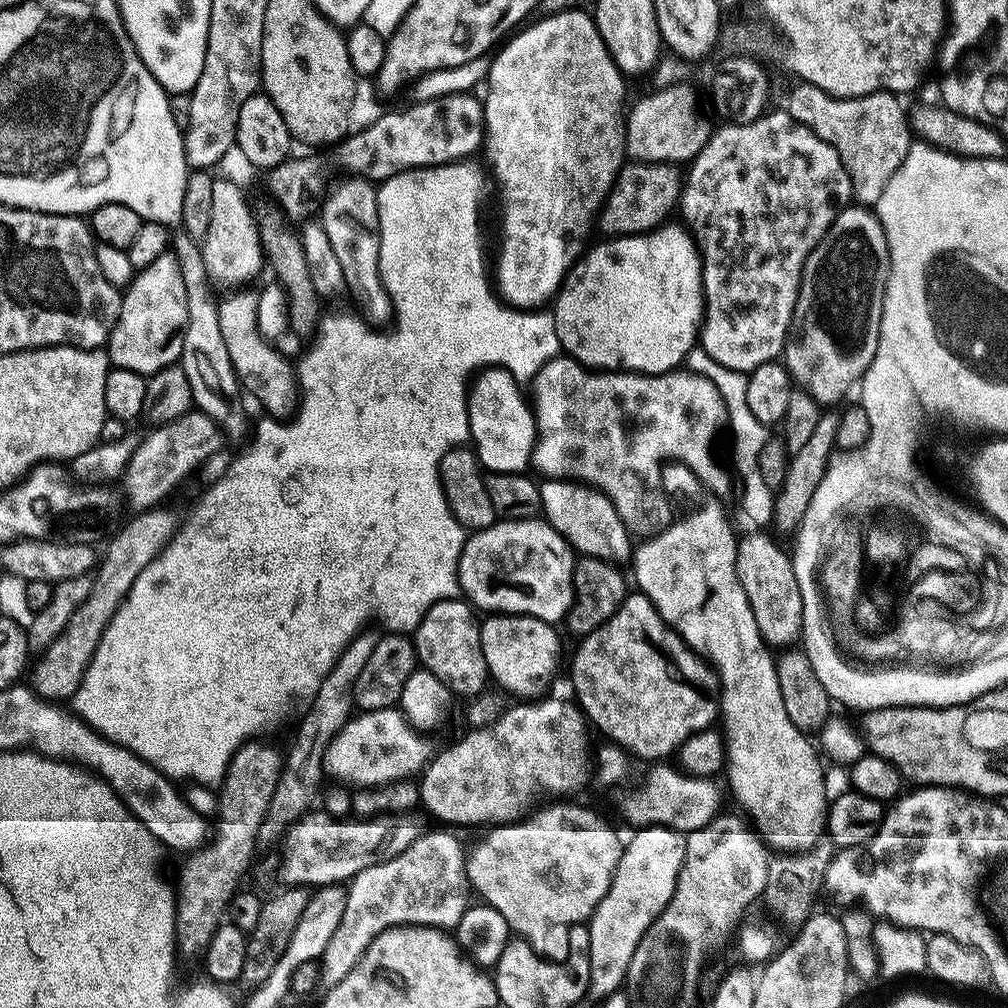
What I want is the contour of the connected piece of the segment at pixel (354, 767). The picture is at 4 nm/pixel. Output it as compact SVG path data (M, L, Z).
M399 707L383 708L353 715L338 730L324 755L324 771L340 786L352 790L380 789L407 781L420 774L434 755L434 747L425 733L404 716Z

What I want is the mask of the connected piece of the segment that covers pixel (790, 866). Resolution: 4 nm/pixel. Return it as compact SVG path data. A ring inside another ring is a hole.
M823 834L808 848L773 855L766 890L762 897L763 903L768 903L769 908L777 912L786 923L792 924L791 926L803 924L813 915L812 903L815 902L816 895L821 895L824 875L837 851L836 843L827 834Z

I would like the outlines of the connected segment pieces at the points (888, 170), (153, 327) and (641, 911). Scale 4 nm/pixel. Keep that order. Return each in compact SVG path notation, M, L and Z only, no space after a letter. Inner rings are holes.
M793 83L788 92L786 111L790 118L802 122L822 142L830 142L850 174L852 194L860 206L874 206L886 190L886 182L894 178L894 170L902 166L910 146L914 143L914 133L910 127L910 116L899 104L897 97L890 92L875 92L854 98L831 96L813 84Z
M175 251L164 252L150 266L139 269L131 284L123 289L120 313L106 341L108 359L115 367L134 370L139 376L149 377L166 366L177 363L182 354L182 338L186 330L186 285L182 283L182 270L178 270Z
M638 828L631 833L633 836L627 837L626 843L623 845L620 861L614 870L614 878L610 882L610 890L602 898L602 902L598 902L598 906L592 911L590 919L587 921L586 927L588 930L588 942L586 951L588 953L588 961L590 962L590 978L592 983L588 985L588 996L593 1001L599 1002L605 1000L610 994L621 991L625 987L628 979L628 971L630 970L630 958L634 958L634 950L638 950L638 942L642 942L642 934L646 934L646 930L650 930L650 926L658 918L658 914L662 914L662 910L666 910L666 906L670 902L670 898L676 889L678 882L678 870L682 870L682 858L686 858L686 842L688 841L687 835L682 832L676 832L672 828Z

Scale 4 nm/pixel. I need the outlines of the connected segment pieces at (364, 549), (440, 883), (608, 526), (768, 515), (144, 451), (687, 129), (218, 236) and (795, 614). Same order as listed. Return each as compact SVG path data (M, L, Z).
M457 162L457 163L454 163L454 164L440 164L440 165L439 165L439 166L438 166L438 167L437 167L437 168L411 168L411 169L410 169L410 170L406 170L406 171L405 171L405 172L400 172L400 173L398 173L398 174L397 174L397 176L391 176L391 177L390 177L390 178L389 178L389 180L382 180L382 181L379 181L379 184L378 184L378 187L377 187L377 188L376 188L376 201L377 201L377 202L378 202L378 223L380 223L380 253L379 253L379 254L378 254L378 266L379 266L379 267L380 267L380 281L382 281L382 282L383 282L383 283L384 283L384 289L385 289L385 290L387 290L387 292L388 292L388 297L389 297L389 298L390 298L390 302L391 302L391 303L392 303L392 316L393 316L393 317L394 317L394 319L393 319L393 320L392 320L392 321L391 321L391 324L392 324L392 323L393 323L393 324L392 324L392 332L375 332L375 330L374 330L374 329L372 329L372 328L375 328L375 327L373 327L373 325L372 325L372 324L371 324L371 323L369 323L369 321L368 321L368 320L367 320L367 319L364 319L364 318L361 318L361 317L360 317L360 316L359 316L359 315L356 315L356 316L357 316L357 317L356 317L356 316L328 316L328 314L324 314L324 315L321 315L321 317L320 317L320 319L319 319L319 323L318 323L318 324L317 324L317 325L316 325L316 327L315 327L315 329L314 329L314 332L315 332L315 335L313 335L313 336L312 336L312 337L311 337L311 339L312 339L312 338L313 338L313 340L312 340L312 345L310 345L310 346L309 346L309 348L308 348L308 349L306 349L306 350L305 350L305 352L304 352L304 353L302 353L302 354L301 354L301 356L300 356L300 365L299 365L299 364L298 364L298 363L297 363L297 364L296 364L296 365L295 365L295 368L294 368L294 371L295 371L295 374L296 374L296 378L297 378L297 381L298 381L298 392L299 392L299 395L300 395L300 397L299 397L299 400L298 400L298 407L297 407L297 409L296 409L296 411L295 411L295 413L294 413L294 415L293 415L293 416L292 416L292 417L291 417L291 418L288 418L288 419L285 419L285 420L283 420L283 419L280 419L280 418L266 418L266 419L268 419L268 420L260 420L260 421L258 421L258 422L257 422L257 424L256 424L256 433L254 433L254 434L253 434L253 436L252 436L252 445L250 445L250 446L249 446L249 448L248 448L248 449L246 449L246 450L245 450L245 452L244 452L244 453L242 453L242 454L241 454L241 456L240 456L240 457L238 457L238 458L237 458L237 460L236 460L236 461L234 461L234 462L233 462L233 464L232 464L232 465L230 465L230 466L229 466L229 468L228 468L228 469L226 469L226 470L225 470L225 472L224 472L224 476L220 476L220 477L218 477L218 478L217 478L217 480L216 480L216 481L214 481L214 482L213 482L213 484L212 484L212 485L210 485L210 486L209 486L209 488L208 488L208 493L206 493L206 494L205 494L205 496L204 496L204 497L202 497L202 498L201 498L201 500L200 500L200 505L198 505L198 506L197 506L197 508L196 508L196 509L194 509L194 510L193 510L193 512L192 512L192 517L190 517L190 518L189 518L189 520L188 520L188 521L186 521L186 522L185 522L185 524L184 524L184 521L183 521L183 523L181 523L181 524L180 524L180 525L179 525L179 527L177 527L177 530L176 530L176 536L175 536L175 538L174 538L174 539L172 539L172 540L171 540L171 542L169 542L169 543L168 543L168 545L166 545L166 547L165 547L165 548L164 548L164 549L162 549L162 551L161 551L161 552L160 552L160 553L159 553L159 554L158 554L158 558L154 558L154 562L150 562L150 566L146 566L146 570L142 570L142 574L138 574L138 578L137 578L137 579L136 579L136 581L135 581L135 582L134 582L134 586L130 586L130 594L129 594L129 595L128 595L128 597L126 597L126 599L124 599L124 601L123 601L123 602L122 602L122 606L121 606L121 607L120 607L120 609L119 609L119 610L117 610L117 612L116 612L116 613L115 613L115 614L114 614L114 618L113 618L113 619L112 619L112 621L111 621L111 622L110 622L110 626L106 626L106 630L105 630L105 631L104 631L104 633L103 633L103 634L102 634L102 638L101 638L101 639L100 639L100 641L99 641L99 642L98 642L98 650L94 650L94 658L90 658L90 666L89 666L89 667L88 667L88 669L87 669L87 670L86 670L86 674L85 674L85 675L84 675L84 677L83 677L83 678L82 678L82 682L81 682L81 683L80 683L80 685L79 685L79 686L78 686L78 690L77 690L77 691L76 691L76 694L75 694L75 697L74 697L74 711L75 711L75 713L76 713L76 715L77 715L77 716L79 716L79 717L80 717L80 719L81 719L81 720L84 720L84 721L86 721L86 723L88 723L88 724L89 724L89 726L91 726L91 728L94 728L94 729L96 729L96 731L97 731L97 732L101 732L101 733L102 733L102 735L103 735L103 736L104 736L104 737L105 737L105 738L106 738L106 739L108 739L108 740L114 740L114 741L116 741L116 743L117 743L117 744L121 744L121 745L122 745L122 747L123 747L123 748L125 748L125 749L126 749L126 750L130 750L130 751L131 751L131 752L133 752L133 753L134 753L134 754L138 754L138 755L139 755L139 756L141 756L141 757L142 757L142 758L143 758L143 760L146 760L146 761L148 761L148 763L150 763L150 764L154 764L154 765L156 765L156 769L158 769L158 771L160 771L160 773L161 773L161 774L163 774L163 776L166 776L166 777L169 777L169 778L171 778L171 779L172 779L172 780L173 780L173 781L176 781L176 782L181 782L181 781L180 781L180 780L184 780L184 781L183 781L183 782L186 782L186 781L188 781L188 782L195 782L195 783L197 783L197 784L206 784L206 785L209 785L209 786L216 786L216 785L219 785L219 783L220 783L220 781L221 781L221 780L223 780L223 779L224 779L224 775L225 775L225 774L226 774L226 770L227 770L227 769L228 769L228 763L229 763L229 762L231 762L231 761L232 761L232 755L234 755L234 754L235 754L235 752L237 752L237 750L238 750L238 749L240 749L240 745L241 745L241 744L243 744L243 743L245 743L245 740L246 740L246 738L252 738L252 737L255 737L255 736L256 736L256 735L257 735L257 734L260 734L260 731L262 731L262 730L263 730L263 728L264 728L264 727L266 727L266 726L267 726L267 724L272 724L272 723L274 723L274 722L275 722L275 720L276 720L276 719L278 719L278 718L279 718L279 716L280 716L280 711L282 711L282 710L283 710L283 708L284 708L284 707L286 707L286 706L287 706L287 704L288 704L288 703L290 703L290 702L291 702L291 700L292 700L292 699L294 699L294 698L295 698L295 696L300 696L300 695L304 695L304 698L310 698L310 697L311 697L311 696L313 696L313 695L314 695L314 694L315 694L315 693L316 693L316 691L317 691L317 690L318 690L318 686L322 686L322 678L326 678L326 674L330 674L330 670L331 670L331 669L332 669L332 667L333 667L333 666L334 666L334 662L335 662L335 661L336 661L336 660L337 660L337 659L338 659L338 657L340 657L340 651L341 651L341 650L343 650L343 649L344 649L344 647L345 647L345 646L347 646L347 644L348 644L348 643L350 643L350 642L351 642L351 640L352 640L352 639L354 639L354 637L355 637L355 636L357 636L357 634L359 634L359 632L360 632L360 631L362 631L362 629L363 629L363 628L364 628L364 627L365 627L365 625L367 625L367 624L364 624L364 623L366 623L366 622L367 622L367 620L368 620L368 615L370 615L370 614L371 614L371 612L374 612L374 613L375 613L375 614L376 614L376 615L377 615L377 616L378 616L378 617L380 617L380 618L381 618L381 620L382 620L382 621L383 621L383 622L384 622L384 624L385 624L385 626L386 626L386 627L388 627L388 628L385 628L385 629L387 629L387 631L388 631L388 632L389 632L389 633L392 633L392 634L412 634L412 633L415 633L415 631L416 631L416 627L418 627L418 625L420 625L420 623L421 623L421 622L422 622L422 618L423 618L423 617L424 617L424 615L425 615L425 614L426 614L426 610L430 610L430 606L431 606L431 605L432 605L432 604L437 604L437 602L439 602L439 601L440 601L440 600L454 600L454 599L457 599L457 597L459 597L459 596L460 596L460 595L461 595L461 590L460 590L460 579L459 579L459 578L458 578L458 562L459 562L459 561L460 561L460 555L461 555L461 554L462 554L462 550L463 550L463 549L464 549L464 542L465 542L465 539L466 539L466 529L465 529L465 527L464 527L464 525L463 525L463 524L461 524L461 522L460 522L460 520L459 520L459 519L458 519L458 517L457 517L457 516L455 516L455 514L453 514L453 512L452 512L452 511L451 511L451 510L450 510L450 506L449 506L449 505L448 505L448 499L447 499L447 498L446 498L446 494L445 494L445 493L444 493L444 486L443 486L443 484L442 484L442 482L441 482L441 481L440 481L440 463L441 463L441 462L442 462L442 458L443 458L443 457L444 457L444 456L445 456L445 455L446 455L446 454L447 454L447 453L448 453L448 451L449 451L449 450L450 450L450 449L452 449L452 448L458 448L458 447L461 447L461 446L464 446L464 445L467 445L467 444L468 444L468 443L469 443L469 440L470 440L470 433L471 433L471 428L470 428L470 418L469 418L469 417L468 417L468 410L469 410L469 407L468 407L468 394L469 394L469 391L470 391L470 381L471 381L471 380L472 380L472 379L473 379L473 377L475 377L475 376L476 376L476 375L477 375L477 373L479 373L479 372L480 372L480 371L481 371L481 370L483 370L483 369L486 369L486 368L490 368L490 367L493 367L493 366L499 366L499 367L501 367L501 368L504 368L504 369L506 369L506 371L508 371L508 373L510 373L510 375L511 375L511 376L512 376L512 377L513 377L513 378L515 378L515 379L516 379L516 380L517 380L517 382L525 382L525 381L524 381L524 380L528 380L528 382L532 382L532 381L535 381L535 378L536 378L536 376L537 376L537 374L539 374L539 372L540 372L540 371L541 371L541 370L542 370L542 368L543 368L543 367L544 367L544 366L546 366L546 364L547 364L547 363L548 363L548 362L550 362L550 361L551 361L551 360L553 360L553 359L554 359L554 358L555 358L555 357L556 357L556 356L558 356L558 355L561 355L561 352L562 352L562 349L561 349L561 347L560 347L560 343L559 343L559 342L558 342L558 334L557 334L557 333L556 333L556 331L555 331L555 330L554 330L554 318L553 318L553 317L552 317L552 314L551 314L551 311L548 311L548 310L525 310L525 309L524 309L524 308L523 308L523 307L520 307L520 306L513 306L513 305L512 305L512 304L510 304L510 303L508 303L508 302L505 302L505 301L504 301L504 300L503 300L503 299L501 299L501 297L500 297L500 296L499 296L499 295L498 295L498 292L497 292L497 289L496 289L496 288L495 288L495 287L494 287L494 280L493 280L493 277L492 277L492 276L491 276L491 275L490 275L490 260L487 260L487 258L486 258L486 257L484 257L484 232L483 232L483 230L482 230L482 229L480 229L480 207L482 207L482 206L483 206L483 204L484 204L484 172L483 172L483 170L482 170L482 169L480 169L480 168L479 168L479 166L478 166L478 165L476 165L476 164L472 164L472 163L476 163L476 162Z
M448 832L417 835L416 841L406 846L402 854L390 858L390 862L370 866L370 870L362 870L357 876L353 876L346 891L348 897L346 910L342 913L342 922L338 922L338 930L334 930L334 938L330 938L330 946L326 946L322 957L321 983L325 989L338 986L338 982L342 982L342 978L346 978L350 970L354 970L354 966L370 944L388 928L415 926L424 929L455 929L469 903L468 896L470 897L466 848L463 848Z
M544 478L539 481L540 497L544 503L543 519L572 545L580 556L593 556L609 562L627 561L634 551L634 540L627 526L618 518L618 510L606 493L574 480Z
M699 346L690 349L686 361L687 371L696 372L704 376L718 390L718 394L724 399L724 406L728 411L727 427L732 427L732 464L736 467L736 476L740 479L740 508L748 520L753 520L753 525L768 526L773 523L776 511L776 497L774 489L766 486L766 478L760 469L760 455L762 446L770 438L769 429L754 414L750 414L750 406L746 402L747 375L743 372L735 372L710 358L706 350Z
M193 410L182 418L168 424L153 427L149 436L141 439L138 450L134 452L124 470L122 483L126 491L126 500L133 509L147 510L155 508L164 500L195 468L200 468L224 444L225 433L216 420L204 412Z
M674 84L642 97L633 108L631 105L627 109L624 147L633 161L680 166L700 153L713 131L713 125L708 125L707 118L700 113L700 100L695 90L686 84Z
M214 179L211 195L210 226L203 243L200 244L206 270L213 281L228 286L242 286L252 282L265 267L264 252L260 248L259 226L256 225L256 214L253 205L244 197L244 192L232 180Z
M752 530L749 536L741 535L736 545L736 577L738 582L742 582L742 590L746 590L746 599L750 601L750 610L754 610L754 622L758 622L758 630L762 638L769 646L776 644L786 644L782 646L792 646L801 639L804 630L804 618L806 615L806 605L802 598L802 585L796 576L796 568L792 565L792 557L786 551L783 552L770 537L767 531Z

